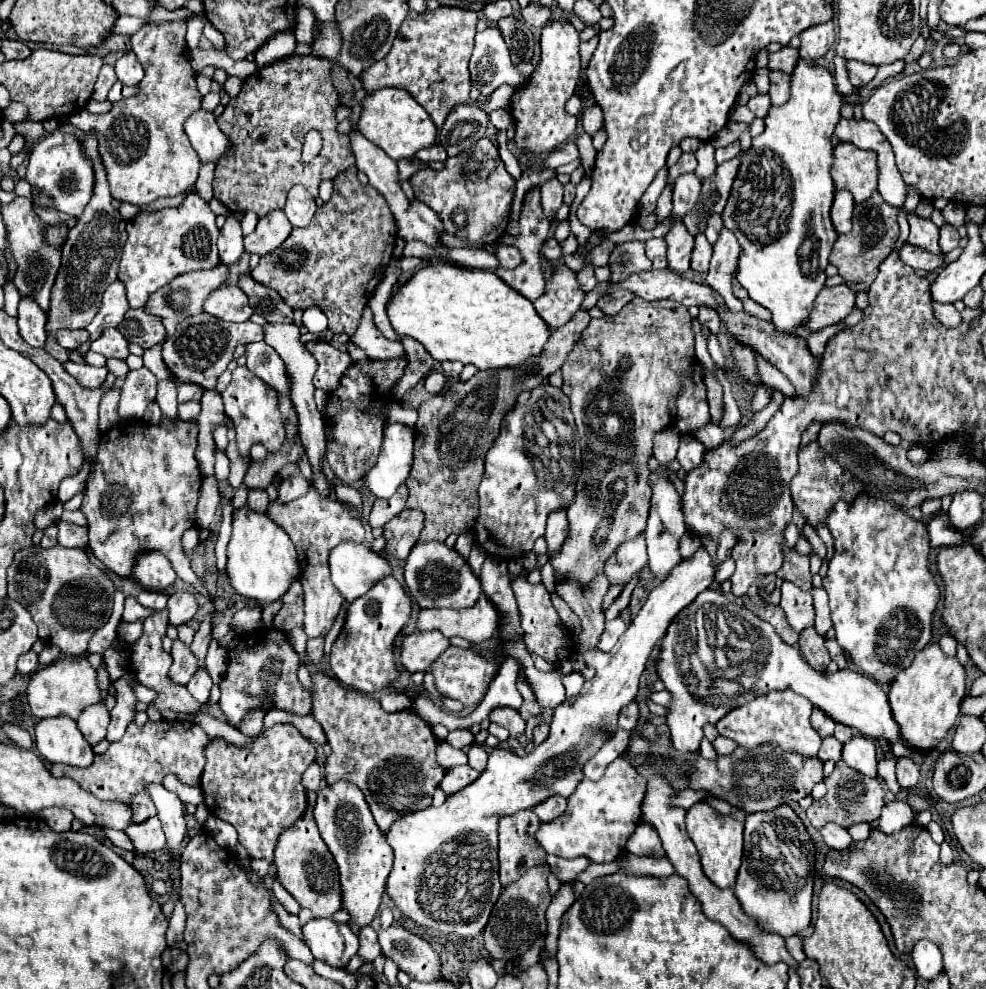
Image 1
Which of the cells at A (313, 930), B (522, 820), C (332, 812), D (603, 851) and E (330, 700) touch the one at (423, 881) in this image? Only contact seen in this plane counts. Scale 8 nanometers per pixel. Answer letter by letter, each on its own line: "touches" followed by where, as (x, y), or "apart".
A: apart
B: touches (497, 841)
C: touches (392, 861)
D: touches (576, 788)
E: touches (405, 815)

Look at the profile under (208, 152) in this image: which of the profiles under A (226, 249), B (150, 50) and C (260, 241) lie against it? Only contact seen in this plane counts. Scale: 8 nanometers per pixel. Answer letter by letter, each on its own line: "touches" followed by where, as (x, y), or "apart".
A: apart
B: touches (189, 139)
C: apart

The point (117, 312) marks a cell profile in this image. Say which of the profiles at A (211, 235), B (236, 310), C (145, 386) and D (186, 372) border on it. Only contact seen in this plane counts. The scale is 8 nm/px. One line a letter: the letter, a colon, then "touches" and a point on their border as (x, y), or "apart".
A: touches (125, 292)
B: apart
C: apart
D: apart

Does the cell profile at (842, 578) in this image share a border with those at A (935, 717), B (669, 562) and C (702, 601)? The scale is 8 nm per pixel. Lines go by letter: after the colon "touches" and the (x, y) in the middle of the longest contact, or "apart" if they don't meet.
A: touches (909, 665)
B: apart
C: touches (872, 679)

